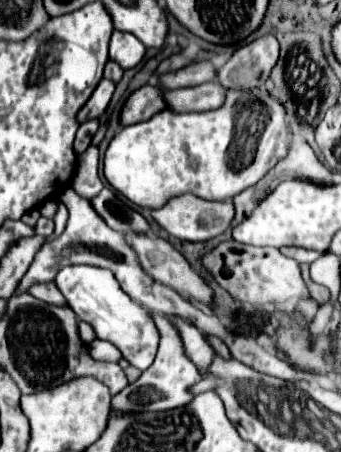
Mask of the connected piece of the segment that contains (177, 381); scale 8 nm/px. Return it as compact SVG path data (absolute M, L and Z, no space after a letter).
M158 314L154 316L154 320L156 320L158 330L160 330L160 350L156 354L156 360L148 370L142 372L142 376L134 384L128 384L122 392L118 392L112 398L112 410L116 414L164 412L164 410L184 406L186 402L192 400L190 388L200 380L200 374L198 374L196 366L182 352L178 332L174 332L174 328L170 328L170 320L166 320L164 316L158 316Z

